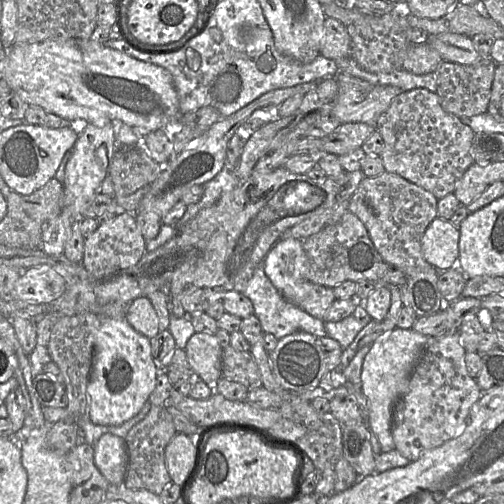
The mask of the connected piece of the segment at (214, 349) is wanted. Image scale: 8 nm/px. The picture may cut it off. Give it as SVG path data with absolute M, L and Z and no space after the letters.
M195 332L187 342L187 360L196 376L210 386L222 377L222 347L214 334Z

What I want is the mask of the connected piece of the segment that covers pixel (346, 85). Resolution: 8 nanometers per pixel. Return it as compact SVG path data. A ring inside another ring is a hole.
M337 73L336 80L338 82L337 102L329 116L338 119L341 124L361 122L376 126L379 116L388 109L393 99L404 92L397 86L373 85L347 73Z

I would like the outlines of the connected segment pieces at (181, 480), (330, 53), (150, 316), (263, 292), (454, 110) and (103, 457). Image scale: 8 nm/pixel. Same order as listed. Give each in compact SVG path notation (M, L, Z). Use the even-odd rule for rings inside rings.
M176 433L165 448L165 463L173 483L186 484L195 465L195 441L193 436Z
M326 17L320 54L333 60L351 57L351 37L346 25Z
M147 296L138 297L127 305L125 319L137 332L149 339L159 333L158 315Z
M263 263L257 266L242 294L251 300L254 314L259 319L263 332L274 335L278 340L298 331L303 331L317 337L327 336L323 320L311 316L303 309L287 301L279 293L267 277Z
M483 58L478 63L463 65L443 61L436 69L436 93L442 108L459 118L471 117L488 112L492 83L497 64L491 58Z
M106 433L93 448L95 465L111 487L123 486L127 471L125 439Z

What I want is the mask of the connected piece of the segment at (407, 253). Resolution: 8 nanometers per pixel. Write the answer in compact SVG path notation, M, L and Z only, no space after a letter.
M384 172L376 177L364 177L349 202L349 211L365 225L369 236L384 262L398 267L406 276L406 283L401 286L403 306L410 307L418 317L433 316L442 311L446 302L438 287L438 270L430 265L422 255L421 239L431 222L438 217L438 199L424 188L409 182L396 173Z

